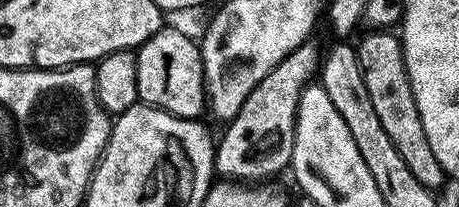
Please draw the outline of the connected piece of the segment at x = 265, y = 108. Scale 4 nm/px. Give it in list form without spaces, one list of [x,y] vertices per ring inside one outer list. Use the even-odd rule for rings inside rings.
[[[308,40],[295,49],[241,104],[241,112],[226,123],[223,135],[218,135],[215,148],[215,172],[220,179],[244,184],[259,184],[271,180],[274,174],[291,165],[297,104],[301,92],[316,77],[321,65],[321,50]]]

